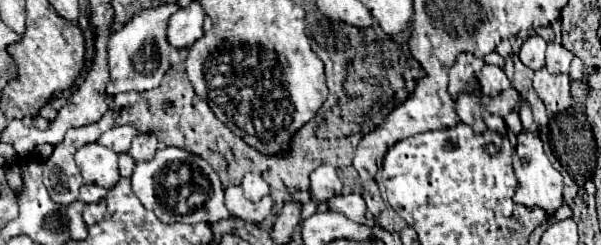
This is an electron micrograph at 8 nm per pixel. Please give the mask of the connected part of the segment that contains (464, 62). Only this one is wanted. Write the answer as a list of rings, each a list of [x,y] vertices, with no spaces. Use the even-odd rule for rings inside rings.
[[[460,53],[456,63],[450,67],[448,71],[448,77],[450,77],[450,83],[448,83],[448,93],[450,97],[456,101],[462,93],[468,91],[468,79],[484,65],[484,59],[472,55],[472,53]]]

